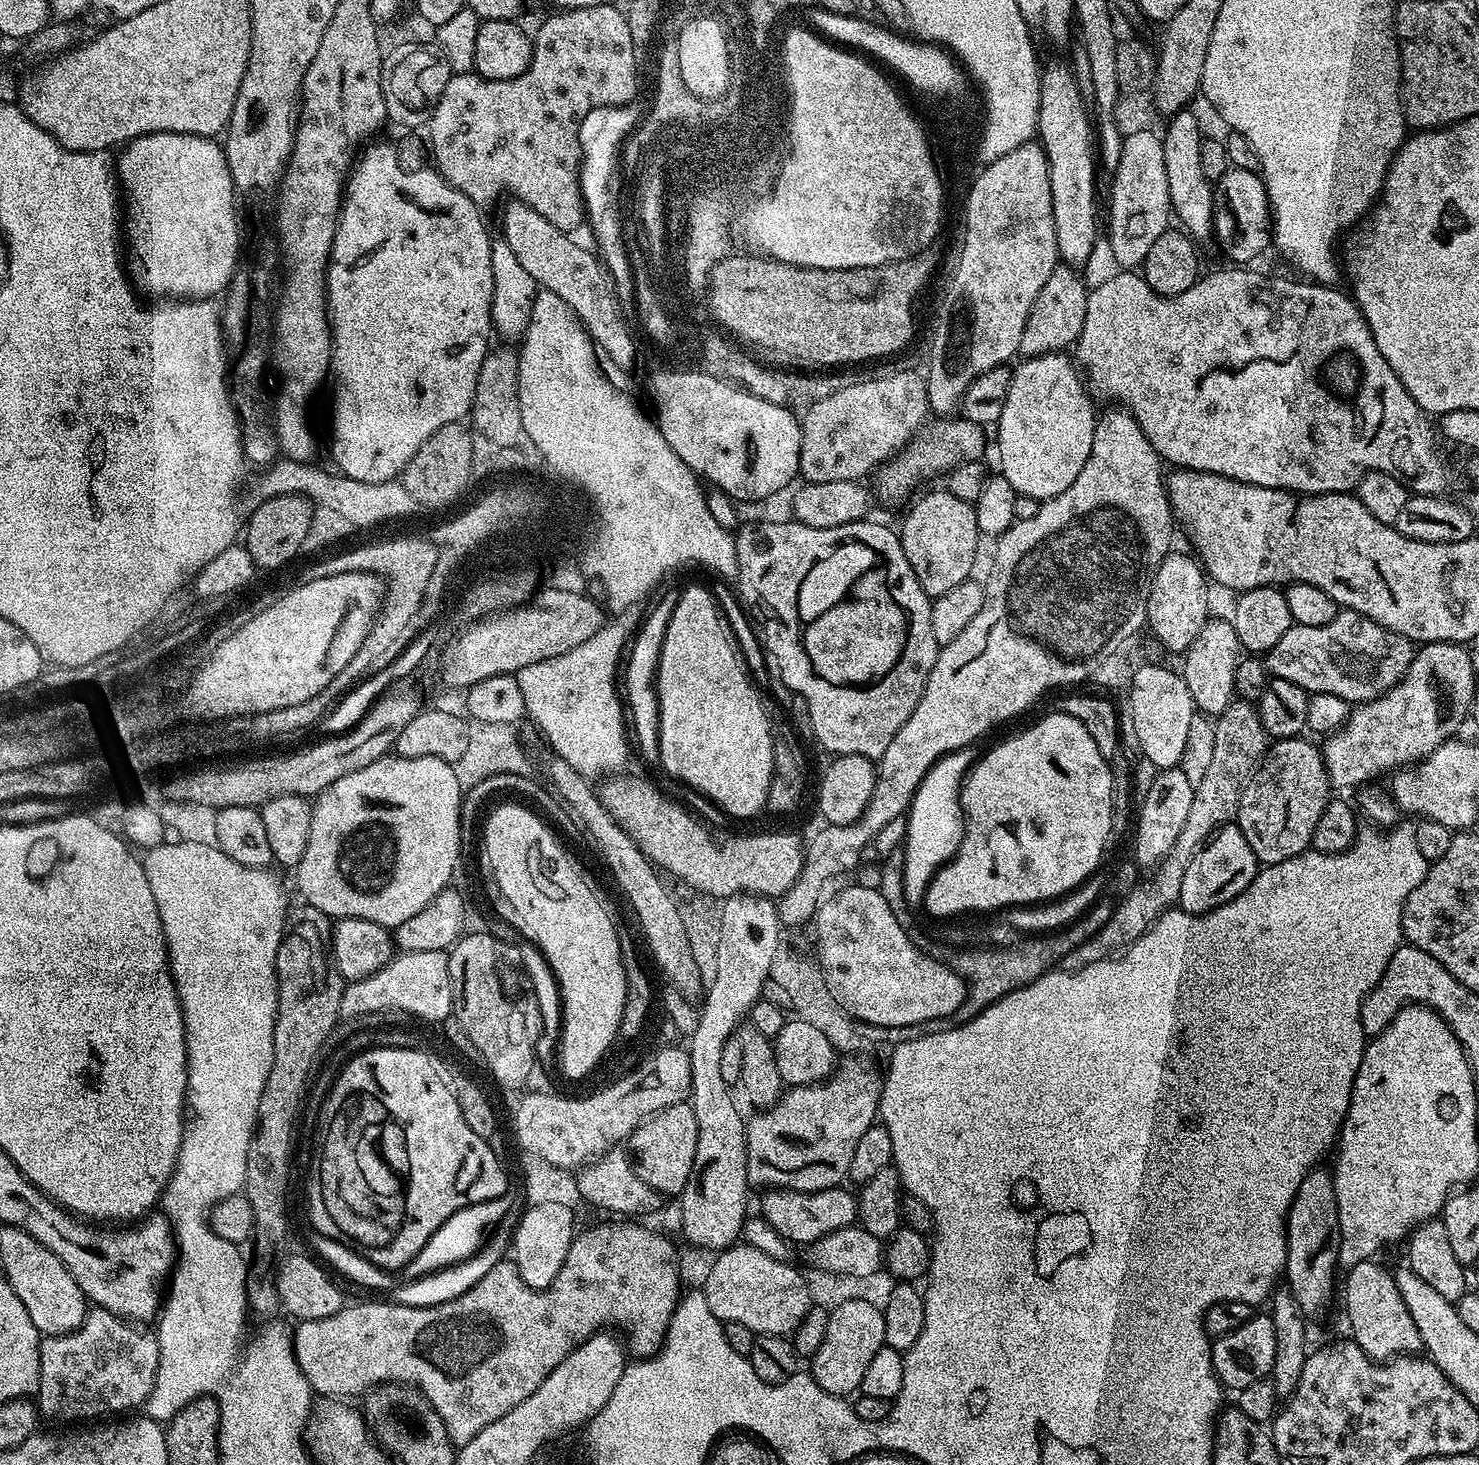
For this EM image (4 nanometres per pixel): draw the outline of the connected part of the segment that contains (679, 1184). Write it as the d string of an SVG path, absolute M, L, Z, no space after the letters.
M691 1103L675 1104L655 1112L653 1116L641 1122L626 1141L627 1151L630 1153L632 1167L636 1169L636 1176L646 1182L654 1190L660 1192L661 1197L679 1197L694 1166L694 1150L698 1146L698 1122L694 1118Z

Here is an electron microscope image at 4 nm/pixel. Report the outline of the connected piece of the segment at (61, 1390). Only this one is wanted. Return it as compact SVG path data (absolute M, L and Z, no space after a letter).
M89 1307L84 1314L82 1326L78 1326L78 1330L74 1330L70 1334L62 1334L61 1336L46 1336L40 1342L40 1391L38 1393L38 1407L41 1417L45 1421L48 1420L84 1420L80 1422L92 1422L97 1418L112 1418L117 1414L128 1414L133 1410L143 1409L148 1395L154 1390L156 1375L158 1374L158 1364L160 1362L160 1347L156 1341L155 1331L148 1332L144 1326L133 1326L123 1316L115 1316L110 1310L105 1308Z

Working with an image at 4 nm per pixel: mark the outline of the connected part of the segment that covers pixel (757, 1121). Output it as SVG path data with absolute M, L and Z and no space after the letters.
M864 1054L845 1055L819 1084L789 1087L775 1104L757 1111L756 1117L747 1121L749 1185L757 1184L760 1190L775 1186L795 1192L843 1185L862 1134L877 1123L883 1089L881 1069L876 1069Z

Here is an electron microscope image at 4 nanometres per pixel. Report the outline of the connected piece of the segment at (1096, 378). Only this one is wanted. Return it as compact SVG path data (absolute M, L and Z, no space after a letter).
M1244 266L1227 267L1222 269L1221 272L1212 272L1209 276L1208 273L1201 275L1196 284L1190 286L1190 290L1186 290L1177 296L1160 296L1145 282L1143 275L1137 274L1132 270L1117 271L1117 276L1112 276L1109 280L1102 281L1097 288L1093 287L1089 291L1088 301L1086 302L1086 322L1082 322L1082 334L1076 339L1074 345L1075 363L1078 365L1087 387L1090 389L1091 395L1097 401L1112 400L1108 402L1115 402L1131 412L1132 417L1138 422L1138 426L1142 426L1142 434L1146 434L1150 446L1154 446L1154 450L1160 455L1161 461L1168 463L1169 460L1172 466L1176 468L1188 468L1192 472L1218 474L1219 476L1234 478L1238 482L1246 482L1254 486L1266 486L1267 488L1277 488L1287 492L1303 492L1305 496L1326 494L1327 492L1355 493L1357 486L1362 482L1362 478L1367 472L1388 472L1390 475L1401 477L1408 482L1416 480L1415 491L1421 496L1444 496L1448 488L1448 464L1444 461L1444 456L1440 453L1439 446L1436 445L1436 440L1438 441L1437 429L1434 427L1433 421L1432 424L1428 421L1431 420L1429 413L1423 412L1418 406L1418 402L1414 402L1414 398L1410 398L1410 394L1406 390L1406 386L1402 386L1398 374L1394 374L1394 370L1390 370L1390 362L1386 362L1386 358L1382 358L1382 350L1378 350L1378 342L1374 342L1374 334L1370 334L1370 326L1366 322L1362 310L1357 306L1355 299L1347 291L1344 291L1345 293L1339 292L1339 287L1336 286L1305 282L1303 279L1300 279L1301 281L1287 280L1284 276L1263 276L1260 272L1248 272L1252 270Z

